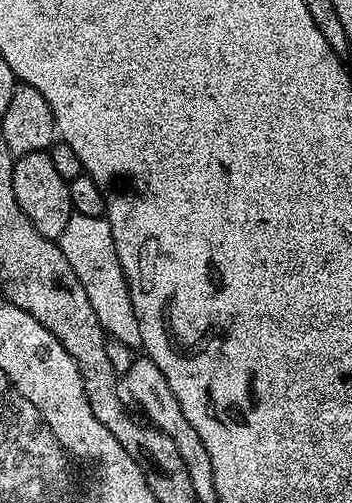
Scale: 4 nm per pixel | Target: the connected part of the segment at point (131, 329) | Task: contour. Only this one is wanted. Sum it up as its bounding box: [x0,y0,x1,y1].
[57,217,141,349]

